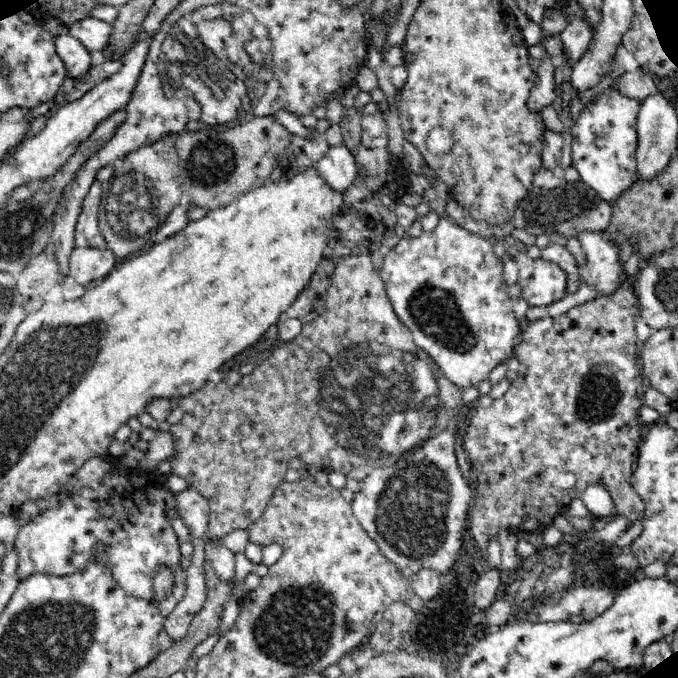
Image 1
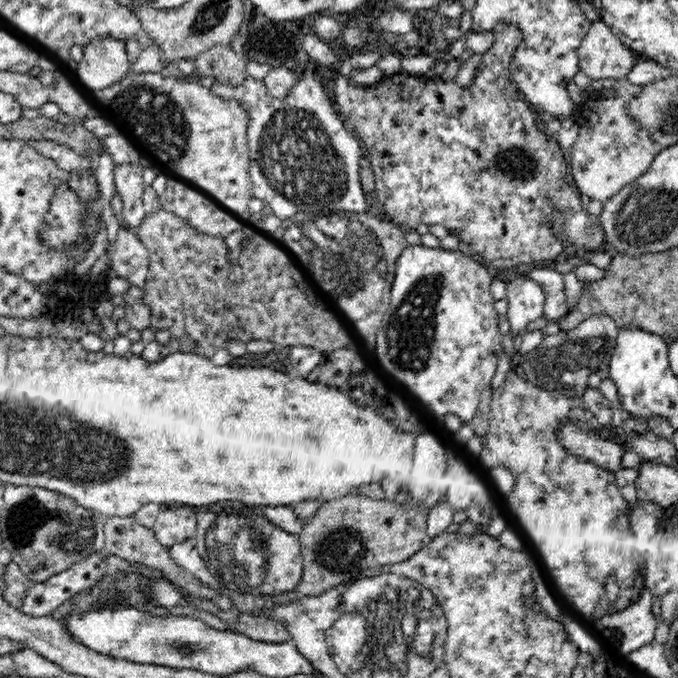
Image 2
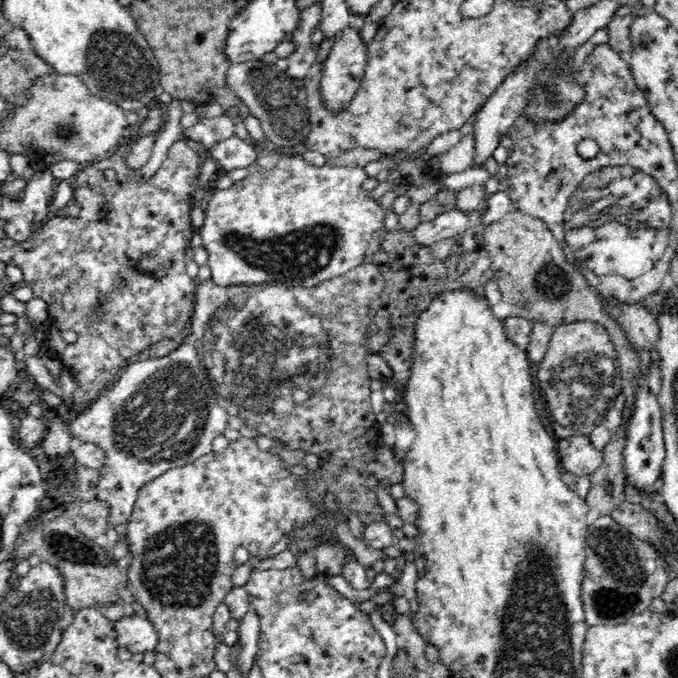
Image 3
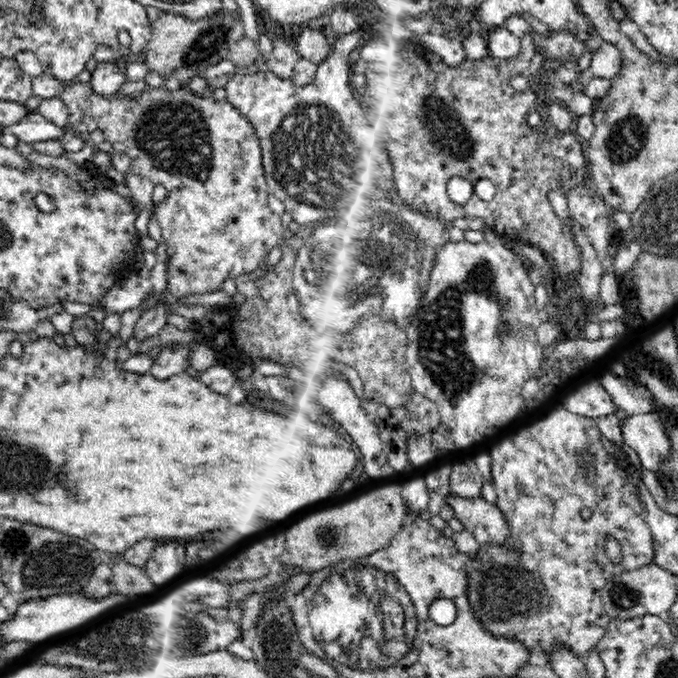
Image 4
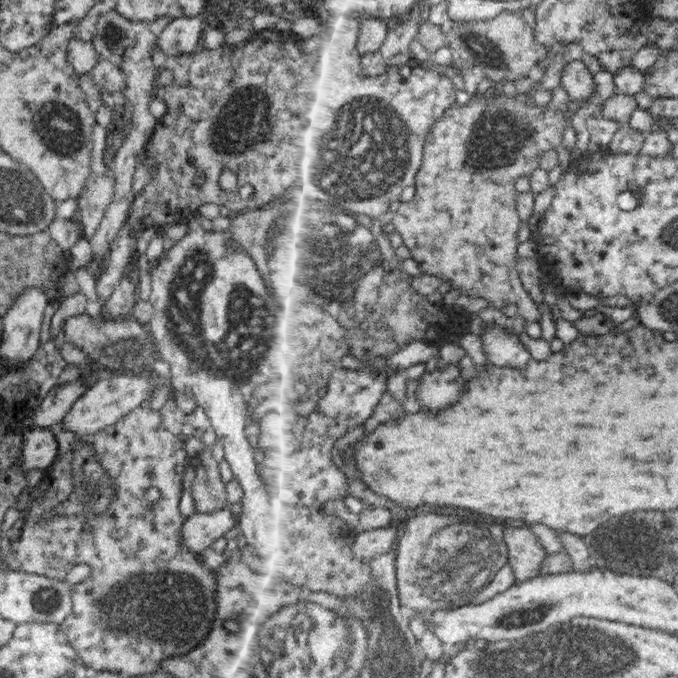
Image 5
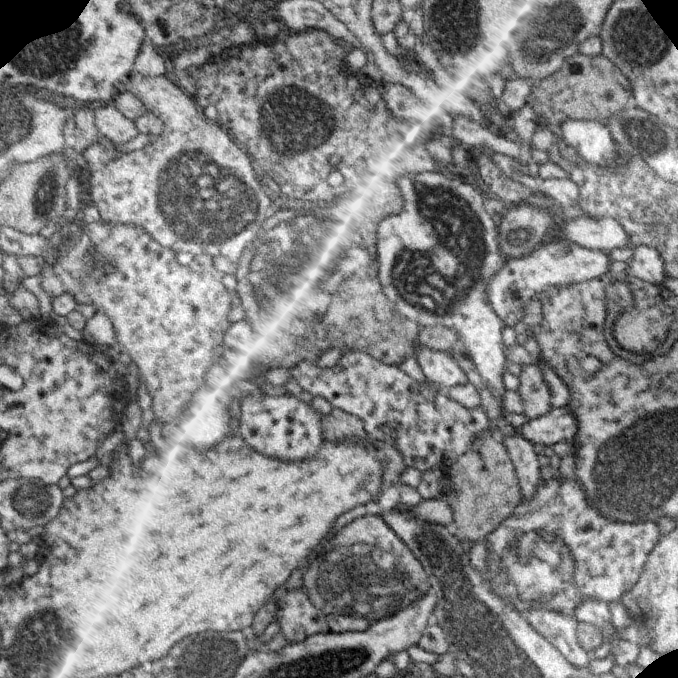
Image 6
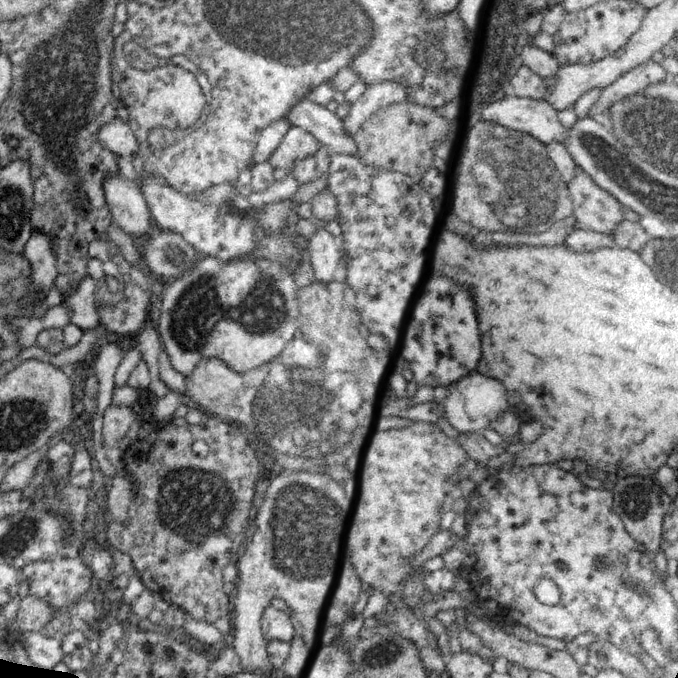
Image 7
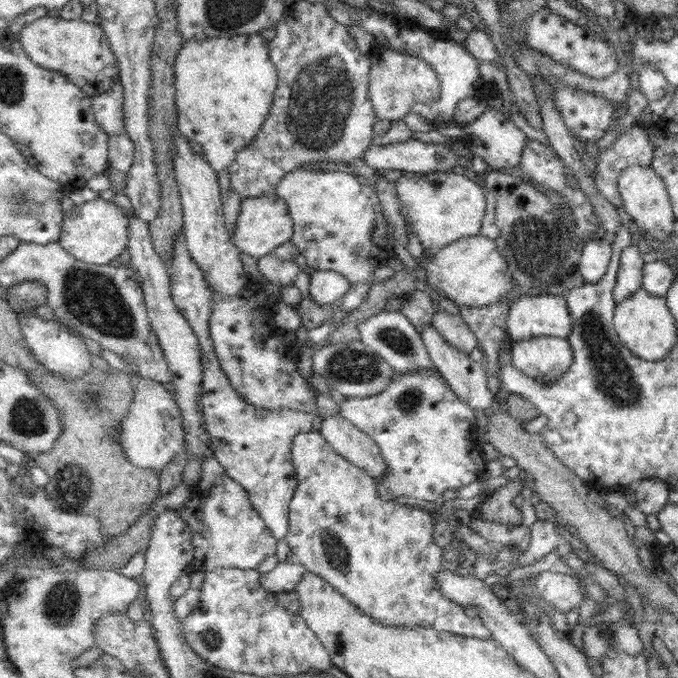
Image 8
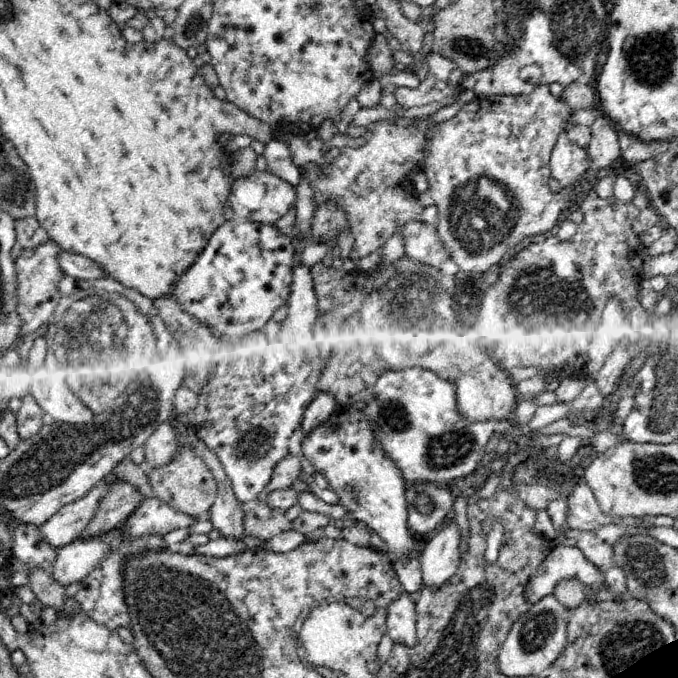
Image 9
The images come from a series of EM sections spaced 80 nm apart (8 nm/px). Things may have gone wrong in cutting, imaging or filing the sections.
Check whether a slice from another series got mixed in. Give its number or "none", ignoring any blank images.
8

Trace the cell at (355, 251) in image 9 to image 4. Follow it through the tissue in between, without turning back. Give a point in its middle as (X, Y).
(216, 223)

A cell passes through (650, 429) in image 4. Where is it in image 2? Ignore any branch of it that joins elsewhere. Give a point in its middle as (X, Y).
(658, 483)

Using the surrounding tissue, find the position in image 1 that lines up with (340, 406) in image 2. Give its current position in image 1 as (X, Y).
(291, 271)

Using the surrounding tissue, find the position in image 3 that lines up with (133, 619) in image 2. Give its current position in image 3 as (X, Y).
(676, 467)

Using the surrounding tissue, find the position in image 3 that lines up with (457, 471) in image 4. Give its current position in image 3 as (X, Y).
(453, 171)

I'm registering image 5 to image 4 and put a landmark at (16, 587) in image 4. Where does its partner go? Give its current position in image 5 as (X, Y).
(668, 571)

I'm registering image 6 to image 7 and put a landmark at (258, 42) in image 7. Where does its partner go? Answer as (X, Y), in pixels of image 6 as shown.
(636, 432)

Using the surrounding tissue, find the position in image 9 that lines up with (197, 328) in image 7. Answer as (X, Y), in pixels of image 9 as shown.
(457, 440)

